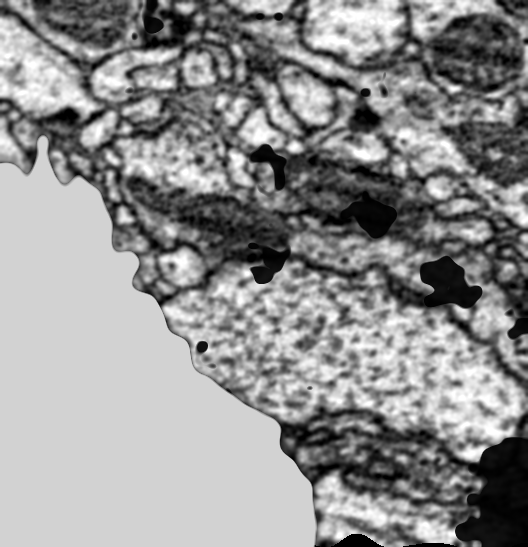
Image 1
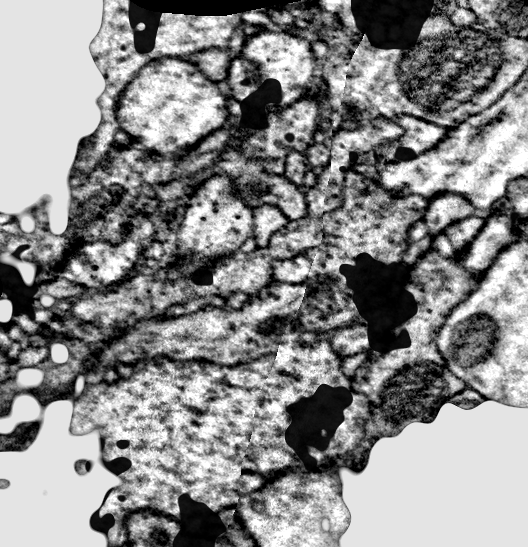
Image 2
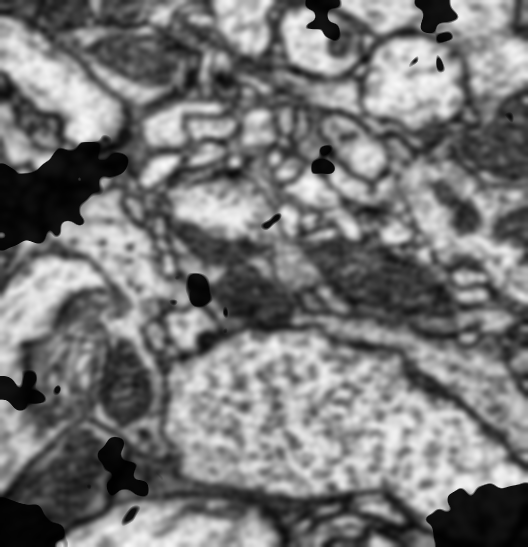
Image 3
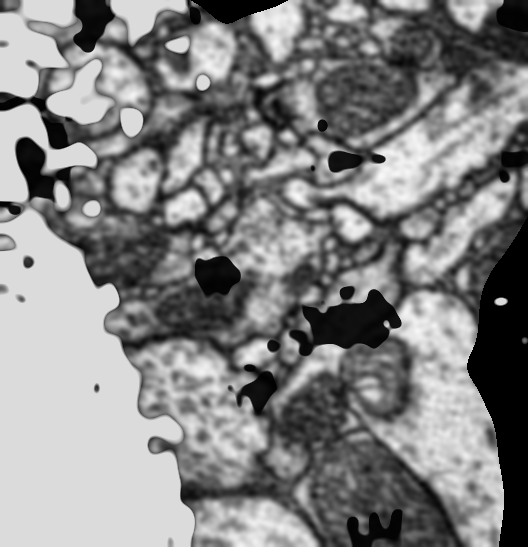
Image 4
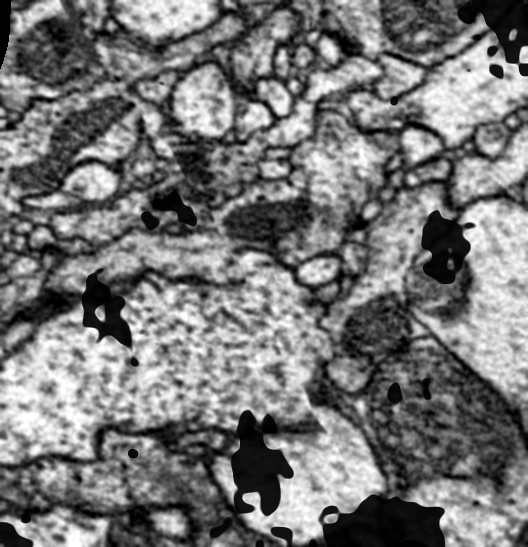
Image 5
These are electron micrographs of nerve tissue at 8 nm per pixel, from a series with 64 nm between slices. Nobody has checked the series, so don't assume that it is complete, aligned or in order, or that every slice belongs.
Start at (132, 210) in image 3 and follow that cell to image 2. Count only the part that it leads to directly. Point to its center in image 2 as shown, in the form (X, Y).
(462, 233)

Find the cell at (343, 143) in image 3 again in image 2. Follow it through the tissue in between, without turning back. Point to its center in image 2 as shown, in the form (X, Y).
(216, 221)

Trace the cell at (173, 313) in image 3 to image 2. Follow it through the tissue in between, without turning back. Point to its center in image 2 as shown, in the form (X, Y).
(351, 340)

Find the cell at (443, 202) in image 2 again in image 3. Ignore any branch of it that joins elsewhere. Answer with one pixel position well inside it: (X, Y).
(159, 167)

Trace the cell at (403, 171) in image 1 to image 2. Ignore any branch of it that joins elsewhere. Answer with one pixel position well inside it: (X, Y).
(153, 251)

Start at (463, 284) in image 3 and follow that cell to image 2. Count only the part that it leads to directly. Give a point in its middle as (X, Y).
(96, 265)

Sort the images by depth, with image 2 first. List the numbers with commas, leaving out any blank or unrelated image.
2, 5, 4, 1, 3

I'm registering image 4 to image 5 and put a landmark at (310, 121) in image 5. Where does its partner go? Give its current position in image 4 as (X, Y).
(241, 210)

